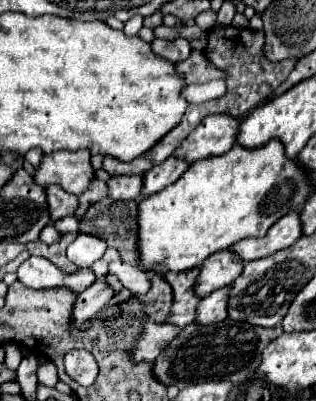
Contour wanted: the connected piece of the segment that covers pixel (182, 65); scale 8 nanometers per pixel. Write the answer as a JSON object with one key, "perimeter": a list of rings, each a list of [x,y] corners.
{"perimeter":[[[192,52],[188,60],[178,62],[176,64],[178,72],[184,74],[186,84],[202,84],[202,82],[210,82],[210,80],[224,80],[226,72],[222,72],[220,68],[216,68],[204,52]]]}

